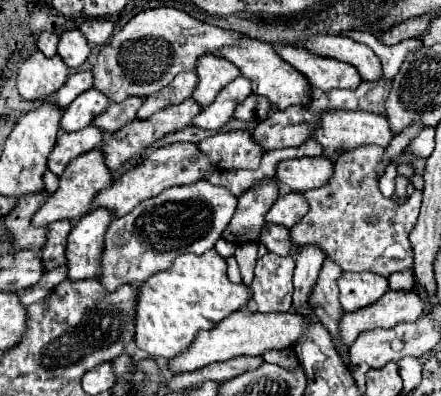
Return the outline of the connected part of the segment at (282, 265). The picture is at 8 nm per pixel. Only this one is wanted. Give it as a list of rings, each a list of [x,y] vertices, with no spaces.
[[[266,253],[256,263],[256,275],[252,281],[254,301],[258,303],[258,311],[290,311],[294,275],[294,259],[278,257],[274,253]]]

